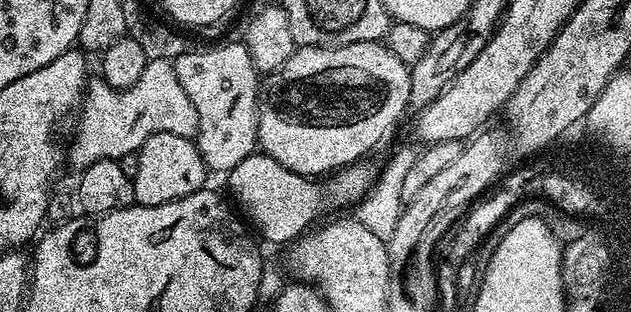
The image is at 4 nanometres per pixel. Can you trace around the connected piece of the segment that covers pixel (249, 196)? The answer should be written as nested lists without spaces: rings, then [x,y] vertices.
[[[253,153],[238,161],[238,165],[234,165],[234,169],[227,172],[226,179],[233,197],[236,198],[235,206],[246,216],[255,234],[268,243],[288,245],[305,234],[323,211],[337,204],[358,204],[376,182],[377,174],[376,167],[372,168],[368,161],[361,161],[351,163],[349,167],[341,167],[325,181],[317,181],[278,165],[274,157]]]

